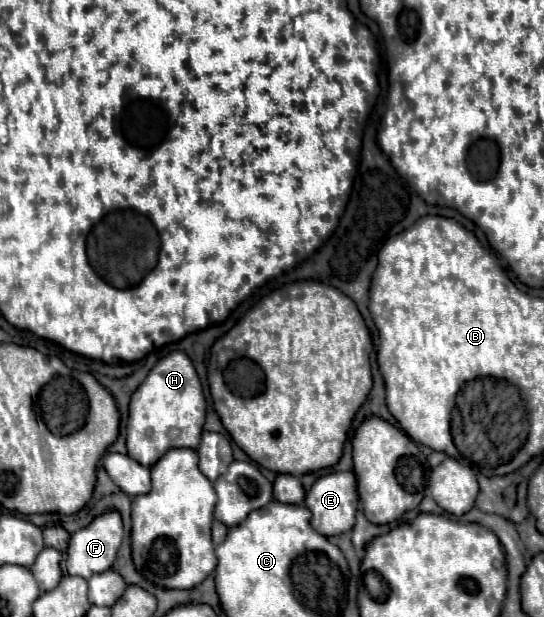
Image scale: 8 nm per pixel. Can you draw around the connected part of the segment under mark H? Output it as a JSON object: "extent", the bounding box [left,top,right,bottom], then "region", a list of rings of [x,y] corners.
{"extent":[126,352,204,466],"region":[[[172,352],[156,362],[146,380],[130,398],[126,446],[130,458],[152,466],[168,448],[196,448],[204,426],[204,394],[192,360],[186,352]]]}

